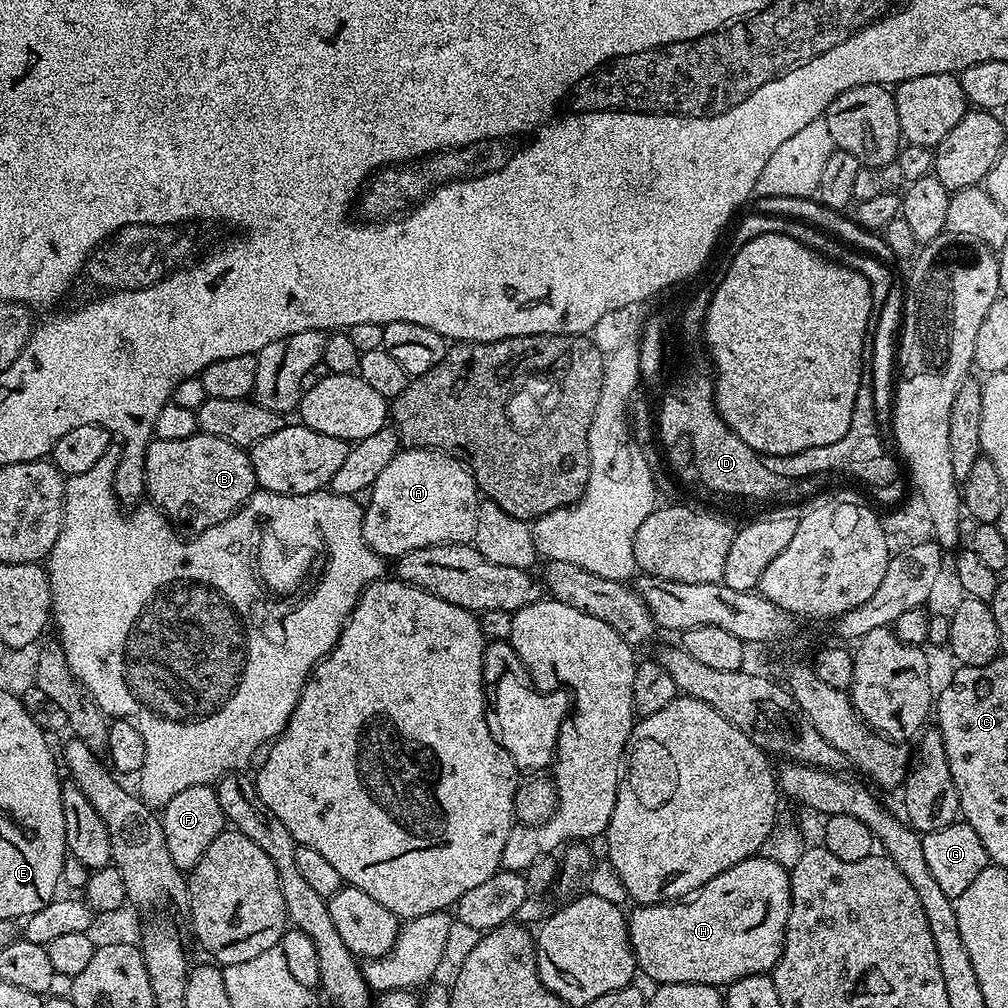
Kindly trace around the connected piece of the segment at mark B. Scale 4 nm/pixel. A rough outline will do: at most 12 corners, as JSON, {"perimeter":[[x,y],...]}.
{"perimeter":[[197,431],[146,450],[147,499],[204,532],[257,488],[251,455]]}

